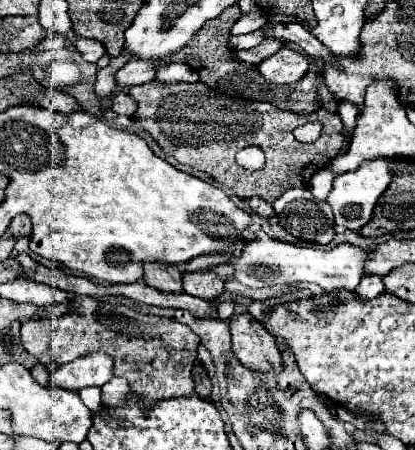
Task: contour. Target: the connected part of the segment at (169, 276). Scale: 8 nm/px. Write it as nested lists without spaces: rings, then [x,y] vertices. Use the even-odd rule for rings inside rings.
[[[145,263],[145,283],[153,289],[161,289],[167,293],[181,293],[183,273],[175,265],[163,263]]]

